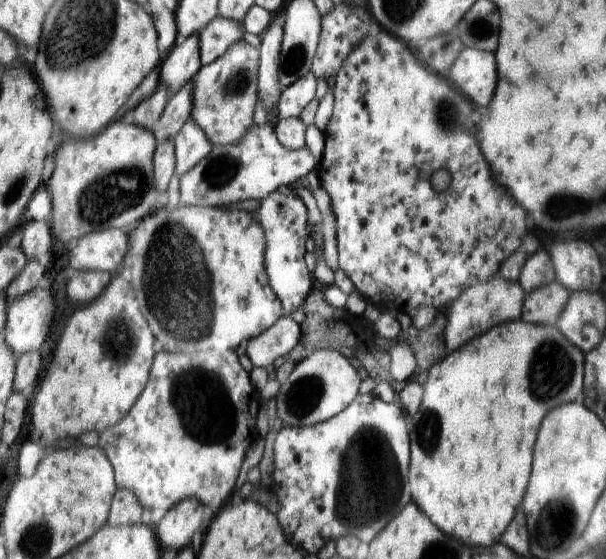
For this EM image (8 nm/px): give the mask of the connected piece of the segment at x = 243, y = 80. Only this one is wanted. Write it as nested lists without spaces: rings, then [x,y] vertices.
[[[241,39],[239,43],[232,44],[229,50],[213,64],[202,66],[194,76],[191,118],[212,141],[212,146],[235,146],[241,140],[245,140],[245,134],[249,132],[249,128],[253,128],[255,124],[253,104],[255,104],[255,90],[257,90],[257,56],[259,56],[259,50],[251,48],[249,43]]]

